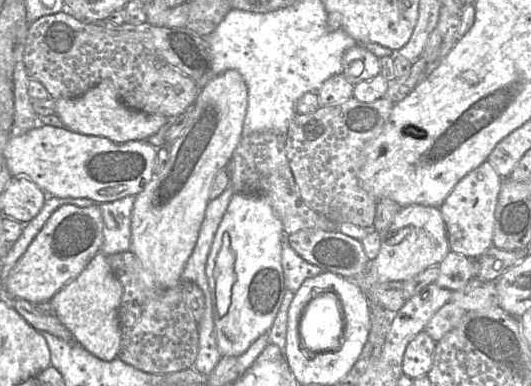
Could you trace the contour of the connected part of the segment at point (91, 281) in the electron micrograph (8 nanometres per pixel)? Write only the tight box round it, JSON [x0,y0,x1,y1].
[50,251,122,361]

